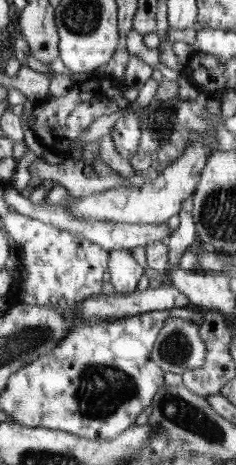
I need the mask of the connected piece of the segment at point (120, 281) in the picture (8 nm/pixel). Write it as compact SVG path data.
M130 249L109 251L107 273L114 290L124 294L134 292L142 278L142 268L132 258Z

